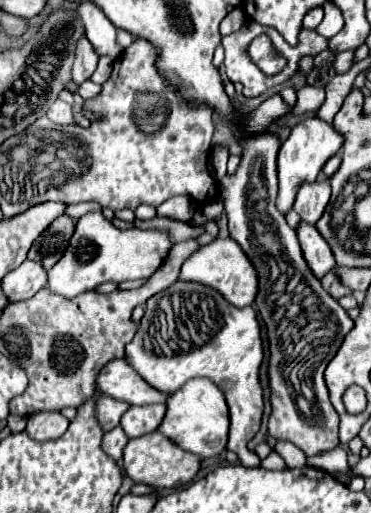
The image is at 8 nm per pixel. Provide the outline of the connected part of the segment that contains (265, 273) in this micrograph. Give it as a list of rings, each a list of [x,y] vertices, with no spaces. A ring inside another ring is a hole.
[[[260,135],[254,139],[242,139],[238,141],[244,147],[242,163],[234,175],[222,177],[220,185],[224,187],[222,201],[228,215],[228,229],[230,237],[244,249],[244,253],[250,257],[252,265],[258,271],[260,277],[260,291],[256,297],[256,309],[260,317],[266,323],[268,339],[270,339],[270,389],[272,389],[272,415],[268,421],[270,435],[274,439],[286,439],[298,445],[306,457],[320,455],[324,451],[330,451],[340,445],[338,441],[338,413],[334,411],[328,389],[324,383],[324,369],[330,363],[330,359],[336,355],[338,347],[342,345],[346,333],[354,327],[354,321],[348,317],[348,313],[338,305],[336,299],[332,299],[320,285],[318,279],[314,279],[310,267],[306,265],[302,257],[302,249],[296,237],[296,231],[286,223],[284,215],[276,209],[276,191],[278,191],[278,179],[276,179],[276,155],[280,149],[280,141],[274,135]],[[298,387],[308,387],[316,395],[316,405],[320,407],[318,415],[304,417],[294,401],[292,393],[298,393]]]

